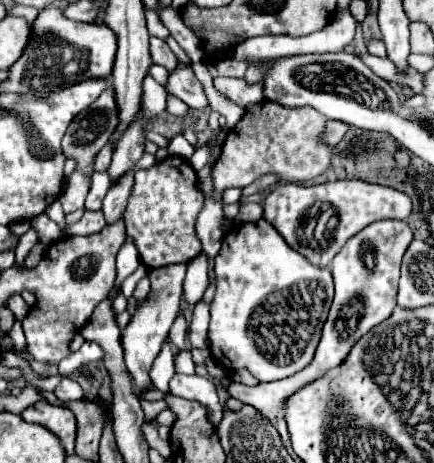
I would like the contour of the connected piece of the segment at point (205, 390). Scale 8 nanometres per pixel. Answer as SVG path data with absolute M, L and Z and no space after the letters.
M176 374L170 380L170 394L186 398L186 400L196 400L200 404L204 404L204 408L208 410L208 418L214 426L220 424L222 418L222 404L216 396L216 388L212 384L212 380L204 378L204 376L186 376L186 374Z

